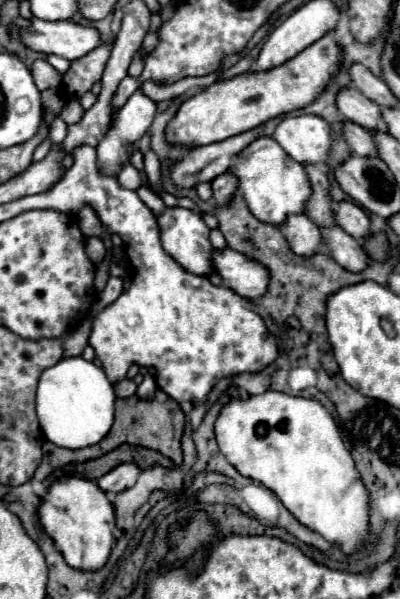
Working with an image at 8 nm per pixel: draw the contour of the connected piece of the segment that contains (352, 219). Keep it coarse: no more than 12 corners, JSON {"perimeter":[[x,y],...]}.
{"perimeter":[[348,201],[336,205],[336,225],[354,239],[372,235],[368,213]]}

